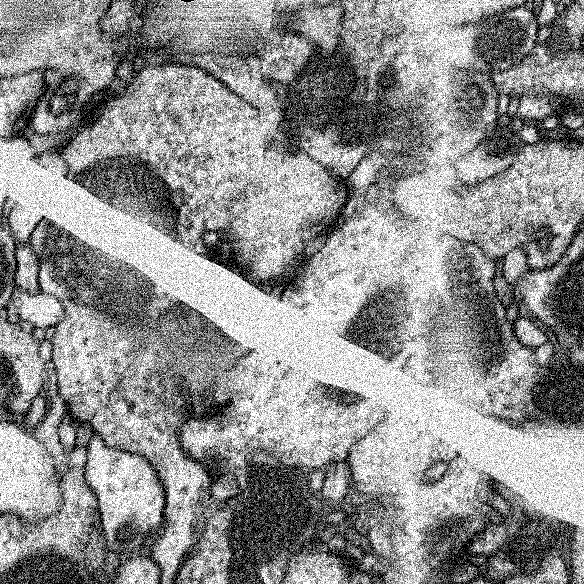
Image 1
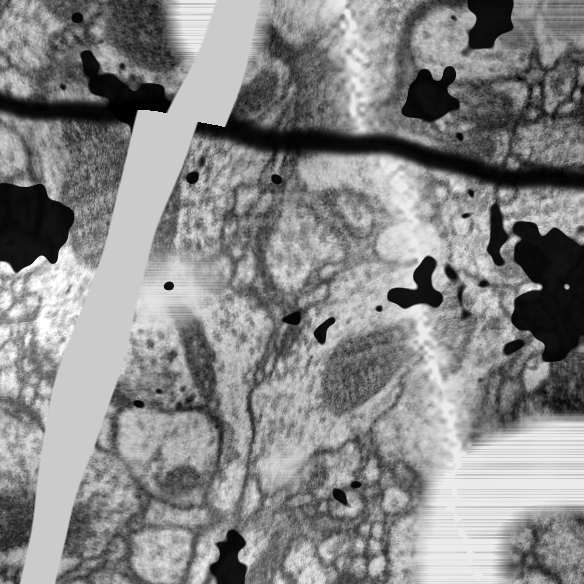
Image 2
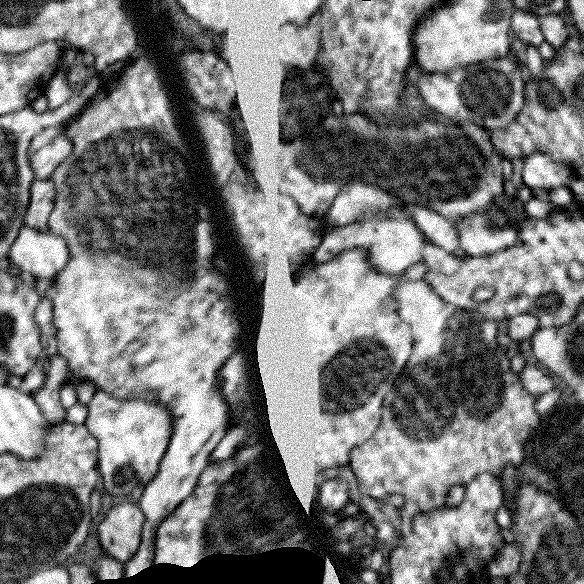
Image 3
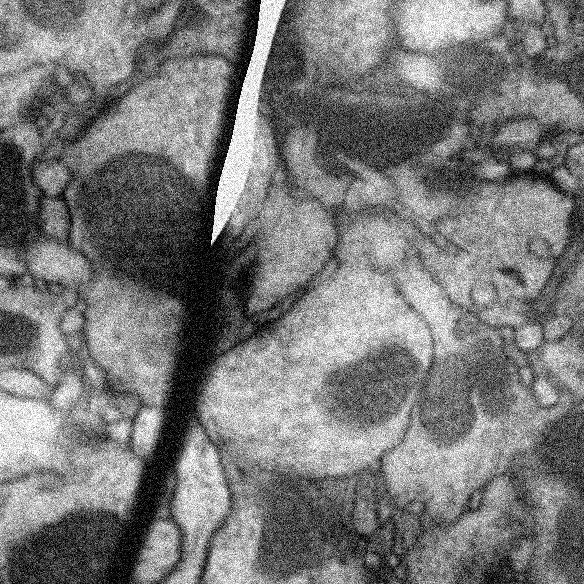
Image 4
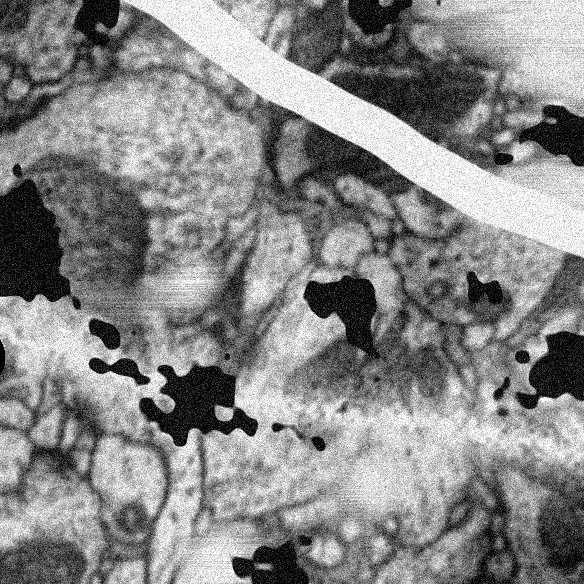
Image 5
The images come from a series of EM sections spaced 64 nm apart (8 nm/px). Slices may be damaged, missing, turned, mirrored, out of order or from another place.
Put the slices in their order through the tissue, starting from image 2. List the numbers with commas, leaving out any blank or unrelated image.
2, 5, 4, 3, 1

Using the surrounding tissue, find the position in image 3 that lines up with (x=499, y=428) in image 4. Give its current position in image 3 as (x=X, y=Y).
(x=483, y=421)

